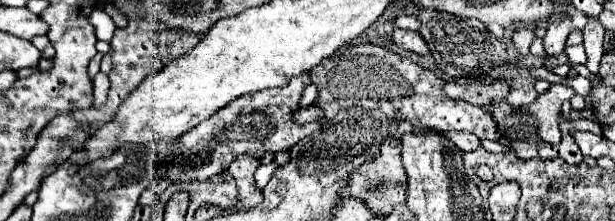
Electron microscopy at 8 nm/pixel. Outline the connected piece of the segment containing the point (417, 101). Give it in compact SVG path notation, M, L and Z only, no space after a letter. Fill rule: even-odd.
M374 44L342 46L334 58L326 58L326 62L310 70L310 78L318 89L318 106L324 110L328 120L332 120L342 108L362 106L382 110L390 122L408 120L416 130L432 130L440 134L466 130L476 134L480 140L498 140L496 124L488 112L468 102L448 98L442 90L446 84L444 78L418 66L410 58L402 58L400 54Z

